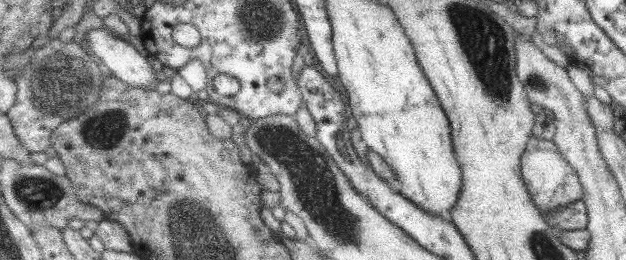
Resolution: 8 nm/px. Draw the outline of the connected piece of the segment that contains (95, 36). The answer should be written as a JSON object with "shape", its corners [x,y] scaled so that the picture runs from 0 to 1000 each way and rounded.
{"shape":[[[166,100],[139,123],[142,200],[157,219],[195,315],[212,335],[235,342],[244,315],[254,315],[244,269],[240,215],[228,215],[212,169],[195,154]]]}

